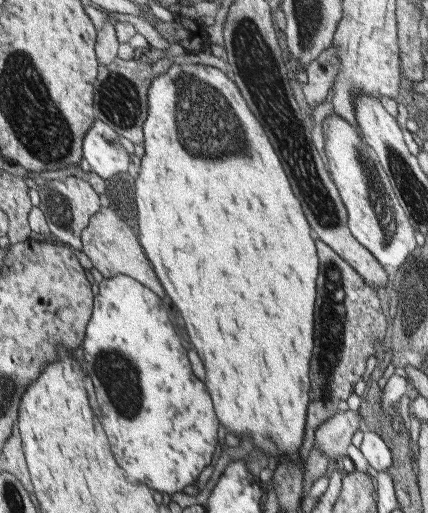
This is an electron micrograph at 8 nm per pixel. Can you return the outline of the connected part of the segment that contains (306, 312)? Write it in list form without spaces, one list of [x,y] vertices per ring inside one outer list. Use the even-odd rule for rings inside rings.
[[[185,60],[173,62],[163,74],[150,80],[145,97],[147,106],[146,117],[142,124],[143,142],[141,143],[144,154],[137,161],[139,172],[134,179],[137,240],[147,260],[153,266],[153,272],[159,278],[165,294],[171,298],[173,306],[177,308],[185,324],[185,332],[191,346],[195,348],[199,358],[203,358],[201,362],[203,368],[207,370],[205,386],[209,388],[209,396],[213,396],[213,404],[217,404],[217,420],[221,420],[221,426],[225,426],[229,432],[239,436],[248,434],[251,442],[254,443],[250,448],[259,446],[265,454],[275,458],[283,454],[295,462],[298,459],[298,448],[303,440],[305,410],[307,410],[307,402],[310,401],[307,396],[309,392],[307,372],[309,372],[311,346],[313,346],[313,302],[315,302],[315,278],[319,266],[315,256],[315,246],[309,236],[309,226],[303,218],[299,200],[291,194],[283,168],[279,166],[279,160],[273,154],[273,148],[267,142],[261,124],[249,112],[237,86],[229,78],[225,78],[223,72],[219,72],[213,66],[190,64]],[[197,100],[199,106],[203,108],[183,108],[183,102],[187,102],[187,106],[195,106]]]

